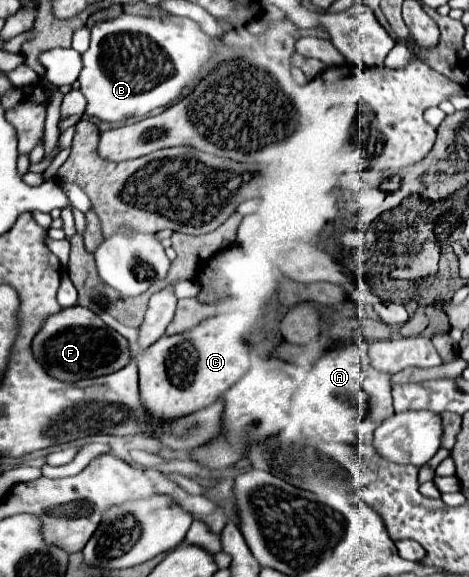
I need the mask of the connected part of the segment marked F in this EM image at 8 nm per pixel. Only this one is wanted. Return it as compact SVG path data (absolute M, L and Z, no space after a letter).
M69 306L51 314L35 334L31 350L33 358L45 368L45 372L61 382L105 376L129 364L127 340L119 332L113 332L113 328L109 328L95 312L83 306Z

